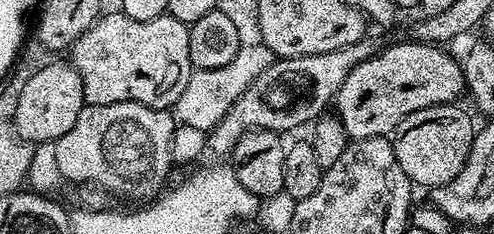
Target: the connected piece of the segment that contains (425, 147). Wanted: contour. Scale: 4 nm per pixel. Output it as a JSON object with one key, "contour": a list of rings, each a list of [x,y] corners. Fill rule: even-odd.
{"contour":[[[459,104],[421,108],[401,120],[393,132],[391,147],[397,156],[397,164],[401,164],[401,172],[405,172],[416,187],[444,186],[457,176],[457,172],[461,172],[461,168],[465,168],[476,129],[476,123],[471,123],[470,116]]]}

